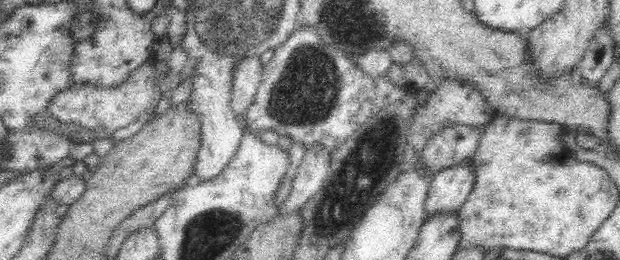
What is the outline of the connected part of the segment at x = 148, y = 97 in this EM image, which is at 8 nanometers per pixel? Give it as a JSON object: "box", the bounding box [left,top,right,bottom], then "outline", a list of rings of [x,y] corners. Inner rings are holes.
{"box":[46,63,155,138],"outline":[[[145,63],[125,84],[112,89],[70,84],[48,101],[46,114],[57,123],[75,123],[94,131],[96,138],[111,137],[117,130],[137,121],[152,106],[155,72],[155,66]]]}

